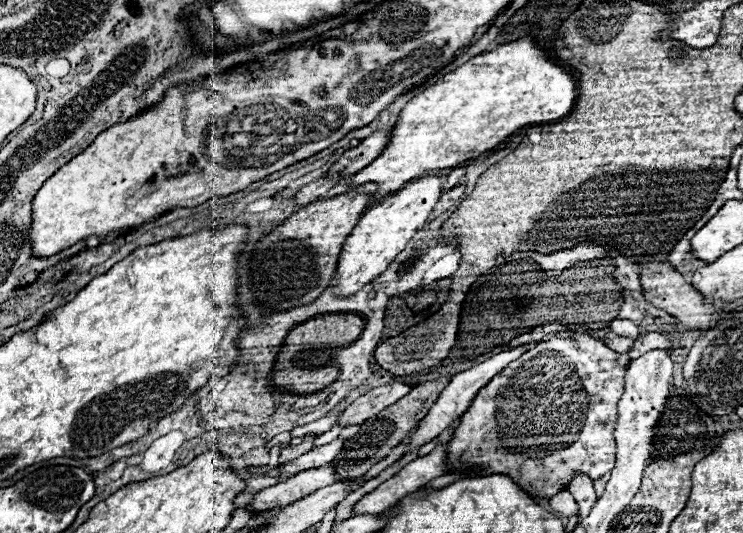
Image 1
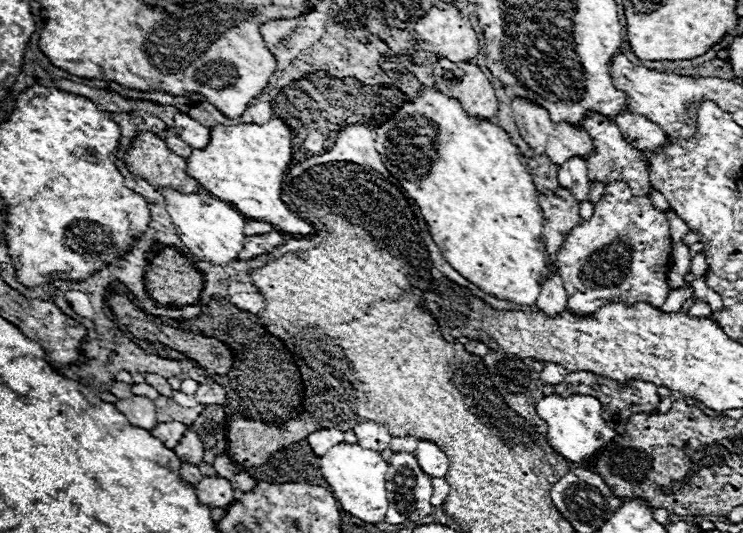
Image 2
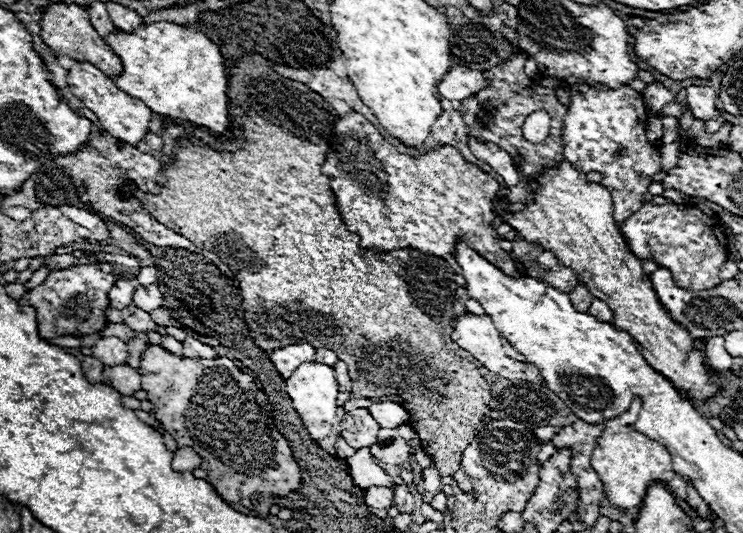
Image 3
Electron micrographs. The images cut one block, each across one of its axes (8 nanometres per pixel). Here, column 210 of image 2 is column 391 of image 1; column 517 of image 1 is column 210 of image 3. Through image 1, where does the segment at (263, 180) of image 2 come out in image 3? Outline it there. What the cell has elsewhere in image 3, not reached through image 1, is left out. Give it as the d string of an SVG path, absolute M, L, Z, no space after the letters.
M156 22L140 26L134 34L110 34L106 44L124 64L124 72L114 78L120 90L142 100L154 114L204 126L220 136L228 132L228 78L224 58L220 48L202 32L170 22Z

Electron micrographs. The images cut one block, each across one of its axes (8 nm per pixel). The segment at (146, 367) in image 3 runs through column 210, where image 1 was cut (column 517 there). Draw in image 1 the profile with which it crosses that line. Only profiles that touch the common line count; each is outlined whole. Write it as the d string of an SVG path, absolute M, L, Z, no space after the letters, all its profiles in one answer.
M572 334L568 338L554 336L546 342L538 342L532 350L510 362L476 394L446 446L448 472L480 468L470 476L506 474L524 492L544 500L566 488L576 474L586 474L592 480L602 478L614 468L616 404L624 390L626 366L618 366L616 358L618 354L614 350L590 334Z

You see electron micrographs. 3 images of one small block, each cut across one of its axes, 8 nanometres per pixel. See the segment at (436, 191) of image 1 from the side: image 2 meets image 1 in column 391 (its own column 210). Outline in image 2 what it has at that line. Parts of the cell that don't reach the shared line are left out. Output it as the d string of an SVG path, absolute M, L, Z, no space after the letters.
M162 190L166 198L166 210L176 226L176 232L186 248L192 250L196 258L202 262L210 262L214 266L228 266L238 260L238 254L244 246L244 216L234 210L228 202L222 202L200 190L196 194L180 194L176 190Z

